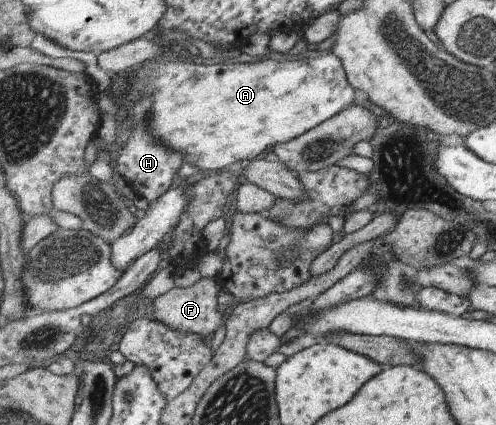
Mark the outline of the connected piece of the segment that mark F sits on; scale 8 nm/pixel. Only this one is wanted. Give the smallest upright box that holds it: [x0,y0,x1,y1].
[153,278,228,339]

